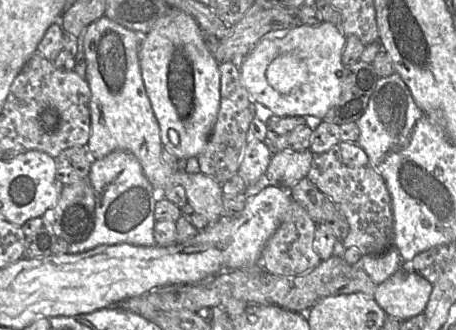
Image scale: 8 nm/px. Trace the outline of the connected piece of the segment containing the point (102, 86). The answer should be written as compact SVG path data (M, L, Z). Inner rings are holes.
M102 16L77 38L81 38L83 44L86 80L91 91L91 135L87 143L91 159L100 159L115 151L130 153L138 159L144 175L156 190L157 201L163 198L164 189L181 185L188 203L197 213L204 215L210 223L218 221L223 211L221 184L201 172L173 171L162 159L160 127L145 90L139 63L143 34Z

